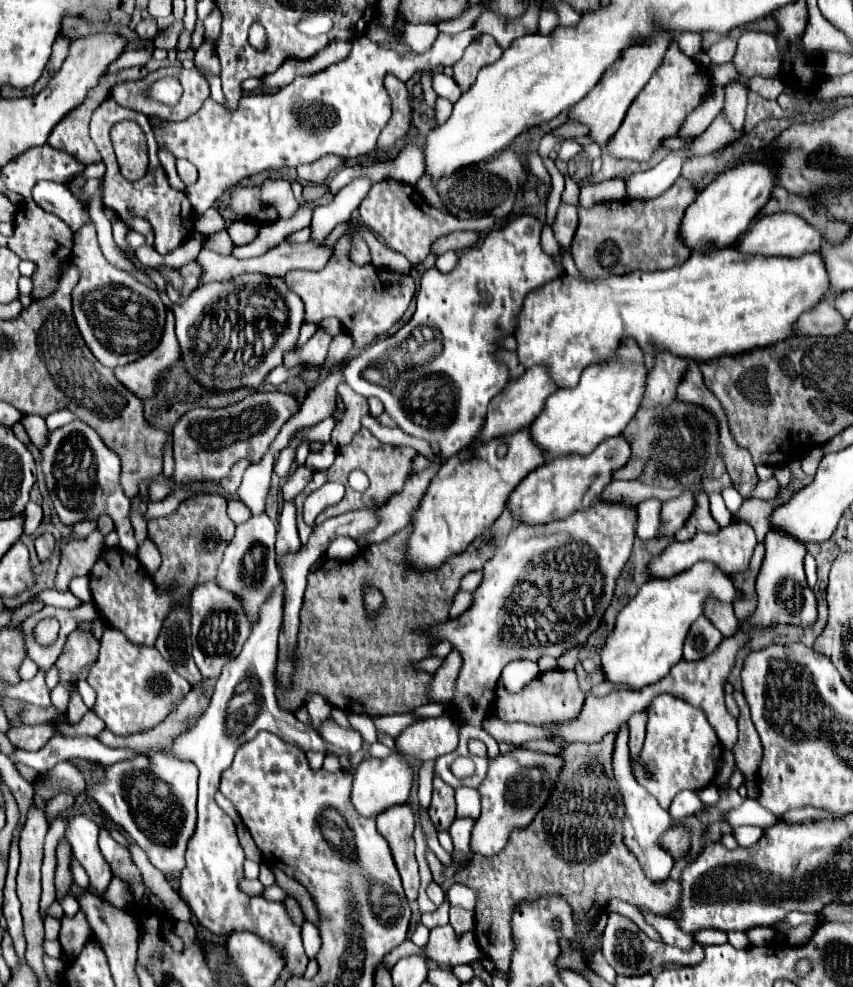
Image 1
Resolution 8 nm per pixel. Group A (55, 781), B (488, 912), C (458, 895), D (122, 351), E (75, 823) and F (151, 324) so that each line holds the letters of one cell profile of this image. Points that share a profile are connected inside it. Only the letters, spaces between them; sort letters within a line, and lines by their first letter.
A
B
C
D F
E

